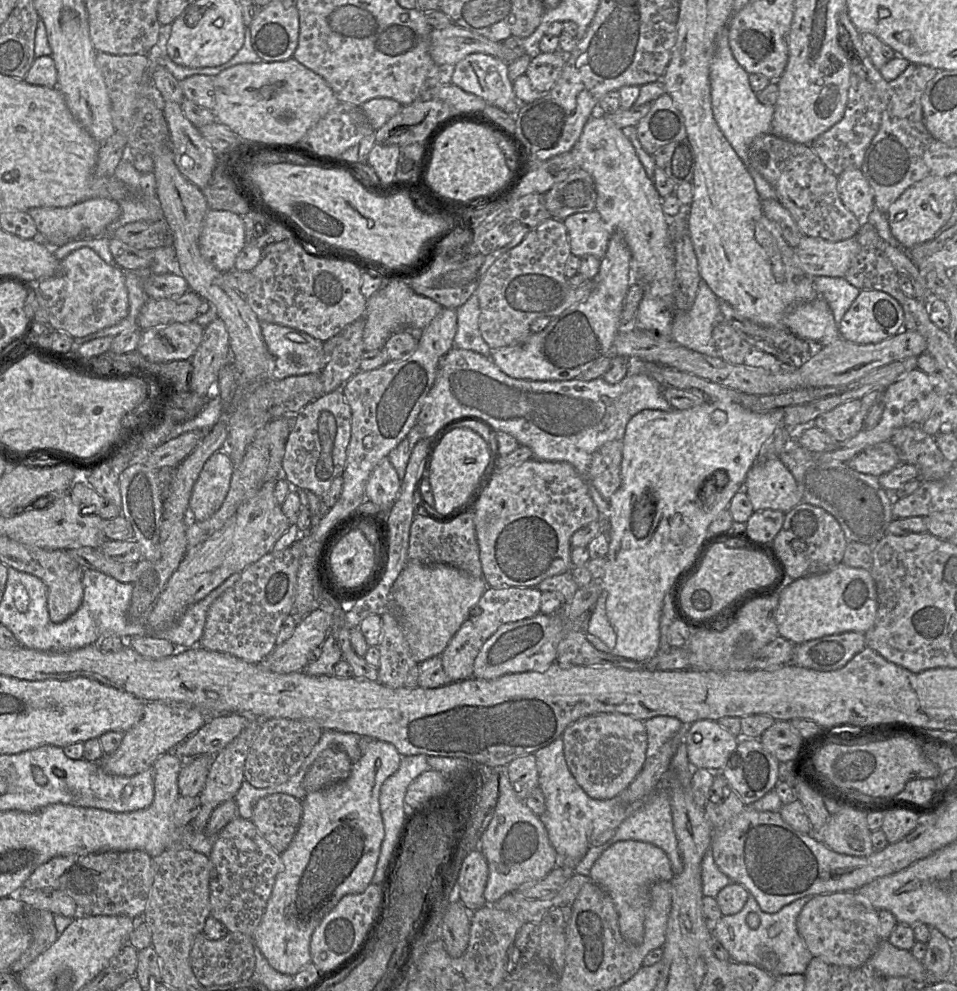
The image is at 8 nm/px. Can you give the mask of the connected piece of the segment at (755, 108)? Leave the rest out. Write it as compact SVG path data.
M728 24L716 39L716 51L710 66L710 84L713 114L721 132L747 166L760 198L777 199L774 188L751 166L748 154L748 148L756 136L771 132L775 107L761 103L751 88L749 73L738 63L729 47Z

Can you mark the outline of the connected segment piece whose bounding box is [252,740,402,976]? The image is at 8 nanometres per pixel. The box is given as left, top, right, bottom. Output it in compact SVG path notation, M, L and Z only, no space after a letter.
M370 740L361 758L351 765L350 775L321 790L307 793L302 799L302 817L288 848L281 854L281 870L276 876L266 909L252 938L269 965L279 973L296 975L311 963L310 941L321 921L346 895L364 892L375 873L384 825L379 805L380 789L400 765L400 753L394 745Z

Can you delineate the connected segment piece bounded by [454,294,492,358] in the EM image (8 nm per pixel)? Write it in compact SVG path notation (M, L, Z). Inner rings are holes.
M476 294L456 309L457 332L454 337L454 346L469 350L490 358L492 349L482 338L479 329L480 305Z

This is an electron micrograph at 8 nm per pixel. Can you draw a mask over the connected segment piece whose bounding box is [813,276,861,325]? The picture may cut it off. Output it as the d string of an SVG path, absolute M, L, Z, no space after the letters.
M818 276L813 278L813 285L819 296L827 302L838 325L861 292L844 277Z

